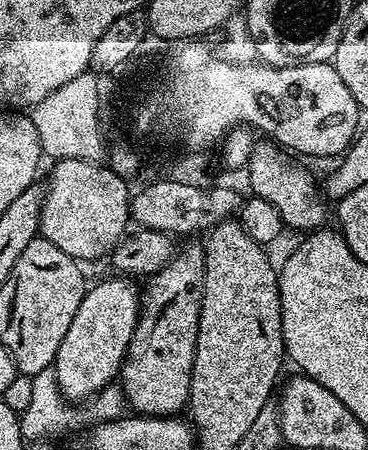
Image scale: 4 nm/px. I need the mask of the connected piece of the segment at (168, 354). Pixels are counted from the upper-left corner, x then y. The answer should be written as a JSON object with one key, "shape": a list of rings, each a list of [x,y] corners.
{"shape":[[[190,244],[183,252],[175,251],[171,260],[145,281],[136,330],[120,373],[125,403],[139,416],[178,416],[190,403],[190,371],[196,358],[205,273],[203,245]]]}

